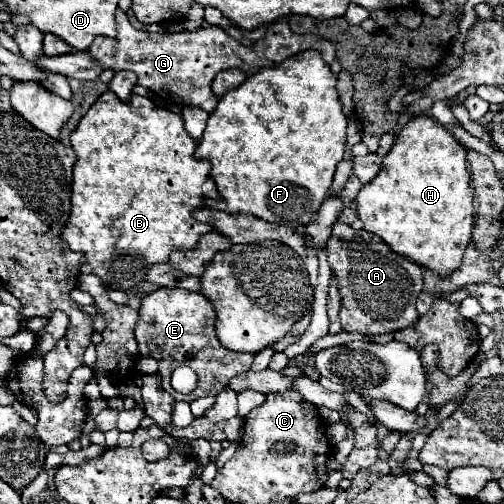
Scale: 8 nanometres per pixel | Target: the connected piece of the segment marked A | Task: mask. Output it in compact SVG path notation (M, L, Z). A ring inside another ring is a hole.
M336 223L332 237L328 239L328 263L338 279L338 289L342 295L340 321L342 329L348 333L392 333L406 329L418 321L416 299L422 291L422 269L406 257L392 253L382 241L372 249L362 239L376 239L366 231L356 231L350 225ZM350 261L354 261L354 271L350 271Z

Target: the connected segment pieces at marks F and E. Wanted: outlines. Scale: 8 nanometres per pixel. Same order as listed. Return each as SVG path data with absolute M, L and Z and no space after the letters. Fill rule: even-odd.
M308 49L286 59L278 67L268 67L250 75L240 87L220 97L196 147L196 157L212 163L210 177L222 195L222 199L206 198L205 207L230 213L250 213L286 227L306 225L326 199L336 165L344 157L346 115L338 99L336 81L338 77L330 71L330 65L322 55Z
M158 289L152 295L144 297L140 307L140 321L136 325L136 341L140 355L154 357L160 367L158 375L162 377L162 387L174 399L194 401L206 395L218 395L224 387L228 387L230 379L246 373L252 365L252 353L234 353L220 345L214 333L216 311L214 305L202 293L190 293L186 289ZM188 365L198 375L198 385L190 395L180 395L170 385L170 375L176 367Z

